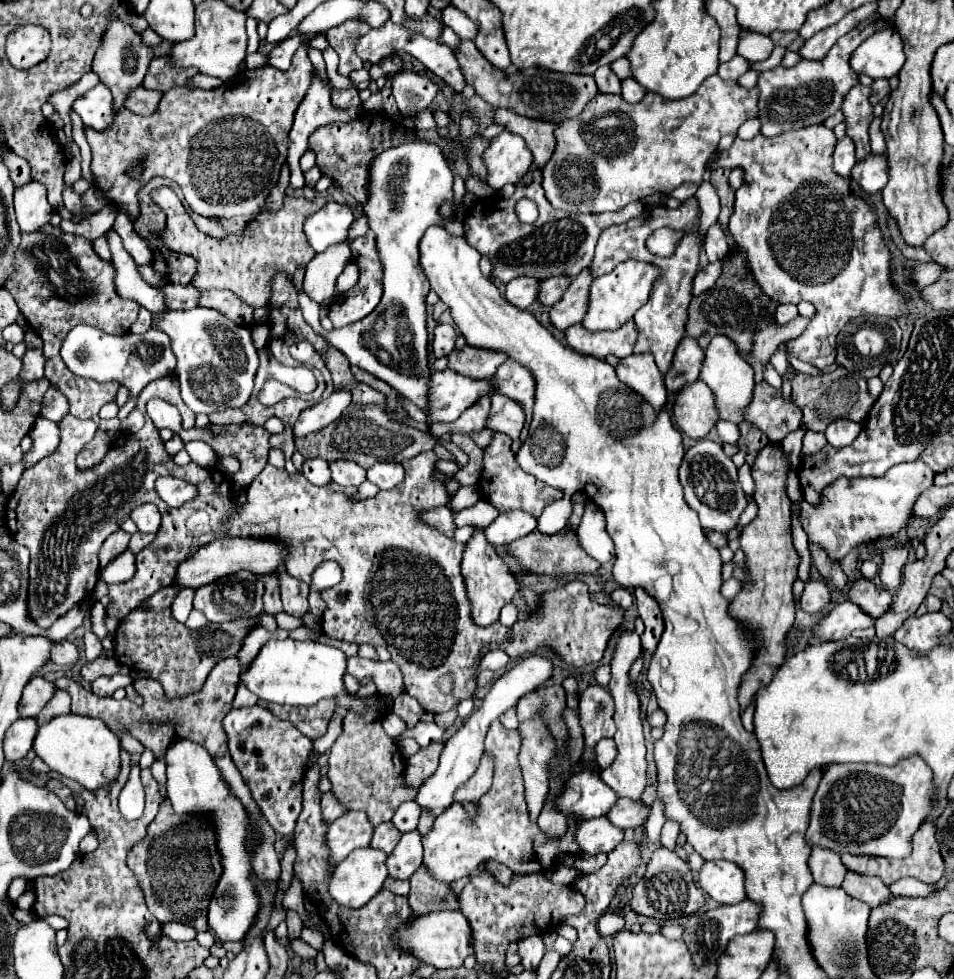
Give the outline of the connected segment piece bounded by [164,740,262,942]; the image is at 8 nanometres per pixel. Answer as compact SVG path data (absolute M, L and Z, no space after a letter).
M178 740L178 744L172 744L168 748L168 756L164 762L166 762L166 776L168 776L168 798L172 802L174 812L176 814L200 814L208 818L208 824L212 826L214 836L216 836L216 848L220 854L220 862L224 864L224 874L220 876L220 882L216 884L212 902L208 906L208 926L220 942L230 942L230 940L242 942L248 930L252 930L256 922L256 914L260 912L260 896L252 882L252 858L262 842L262 838L258 836L258 828L252 822L250 812L242 806L242 802L226 786L216 762L208 754L208 750L204 750L204 746L194 744L192 740Z

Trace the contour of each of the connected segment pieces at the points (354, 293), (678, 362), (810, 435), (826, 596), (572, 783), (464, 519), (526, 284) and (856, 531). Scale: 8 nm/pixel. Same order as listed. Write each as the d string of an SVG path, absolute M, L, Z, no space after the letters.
M368 230L362 238L356 238L356 240L350 242L352 258L354 258L354 262L360 264L360 278L354 288L350 288L348 292L344 292L330 304L328 314L330 314L330 320L332 320L334 328L342 328L342 326L348 326L348 324L352 324L352 322L362 320L364 316L368 316L368 314L378 306L381 300L383 293L381 283L383 266L379 258L378 250L376 250L376 238L374 238L374 236L376 236L376 234L372 234L372 230Z
M684 336L682 342L678 344L676 354L674 354L672 368L666 374L666 378L664 378L666 388L672 390L672 392L676 392L684 384L698 380L702 362L704 362L704 350L700 348L700 344L694 338Z
M806 430L804 434L804 442L802 442L802 454L812 454L816 450L820 450L826 444L826 436L822 432L814 432L814 430Z
M810 580L804 588L804 594L800 598L800 608L808 614L824 614L830 610L832 598L830 590L822 580Z
M582 770L566 782L564 794L558 798L558 808L578 818L598 818L618 802L618 794L600 778L600 772Z
M480 500L474 506L456 512L454 514L454 524L456 526L480 526L480 528L486 528L496 520L498 514L500 512L490 502Z
M514 278L512 282L506 284L504 298L512 306L516 306L520 310L526 310L532 302L536 302L538 286L540 286L540 280L536 280L536 278Z
M920 460L896 464L880 478L838 478L820 494L820 506L808 502L800 504L800 522L808 540L824 548L830 560L840 562L856 546L888 538L906 528L912 518L912 506L916 498L934 484L934 472Z

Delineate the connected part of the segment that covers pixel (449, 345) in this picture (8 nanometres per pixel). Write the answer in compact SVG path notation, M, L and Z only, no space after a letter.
M438 324L432 338L432 352L436 354L436 358L448 356L454 350L454 344L456 344L456 330L450 324Z

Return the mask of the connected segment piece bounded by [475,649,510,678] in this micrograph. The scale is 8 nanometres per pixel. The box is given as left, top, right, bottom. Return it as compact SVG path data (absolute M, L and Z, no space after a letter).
M499 649L492 650L482 657L475 678L482 670L492 670L492 672L504 672L509 662L510 658L508 654L506 654L506 652L502 652L502 650Z

